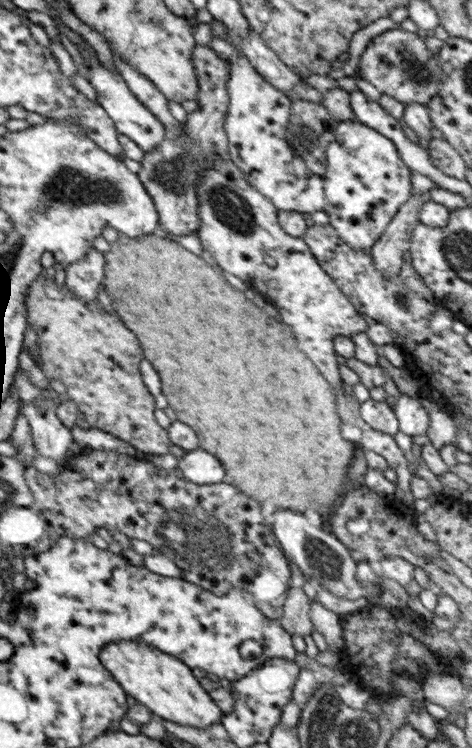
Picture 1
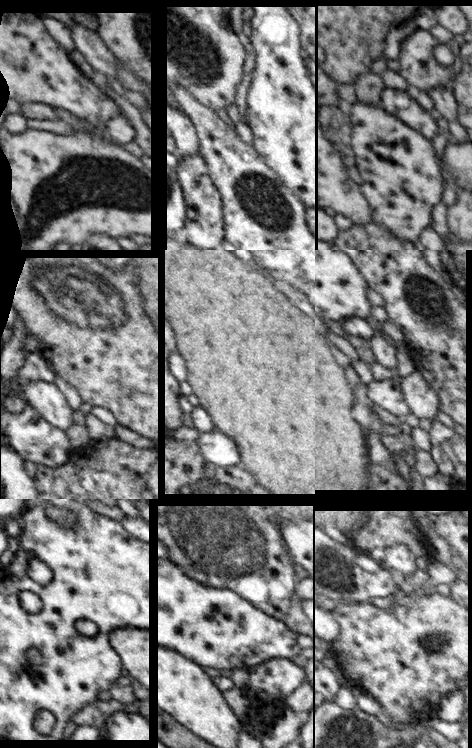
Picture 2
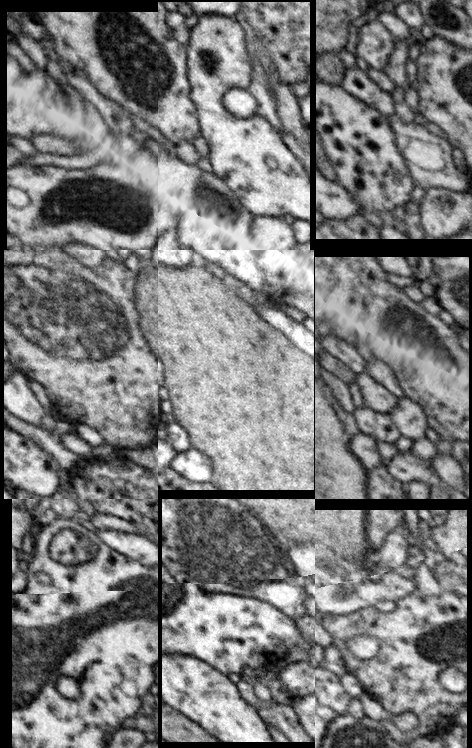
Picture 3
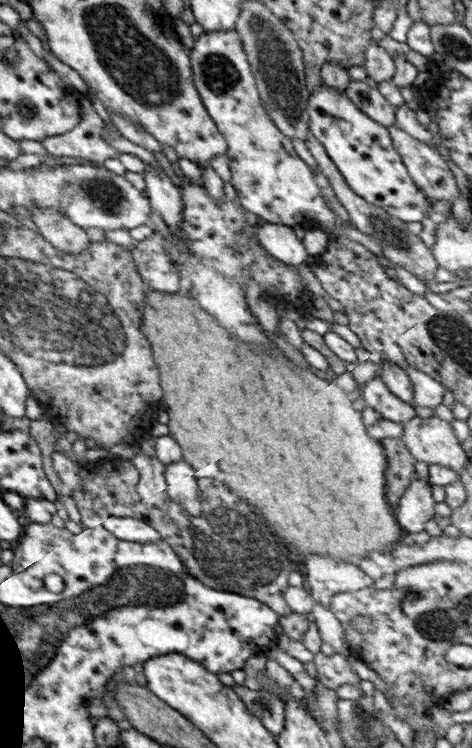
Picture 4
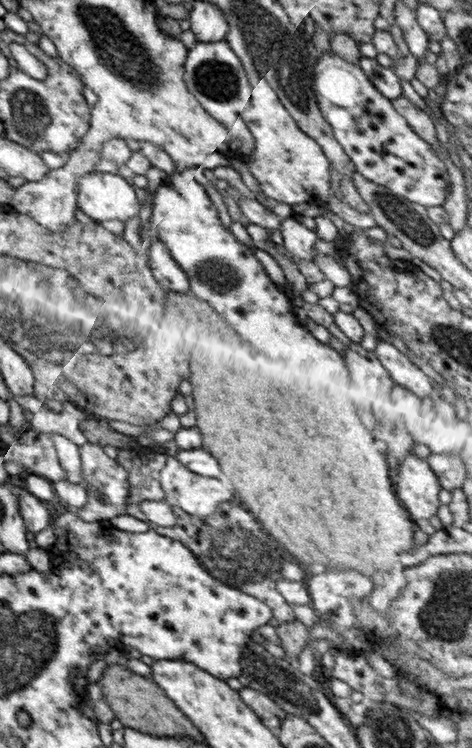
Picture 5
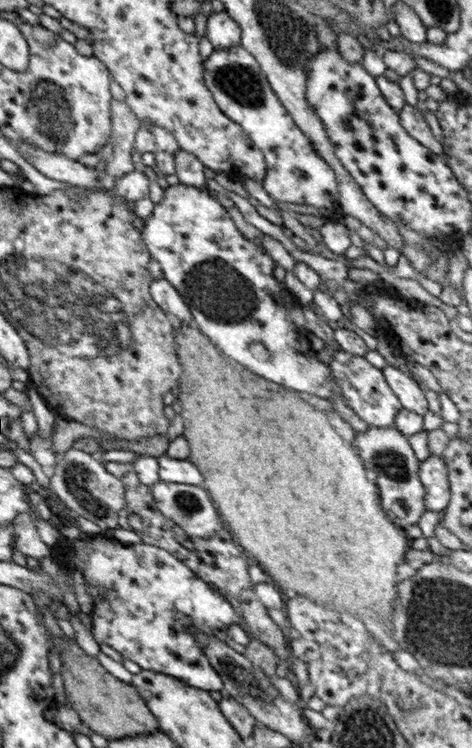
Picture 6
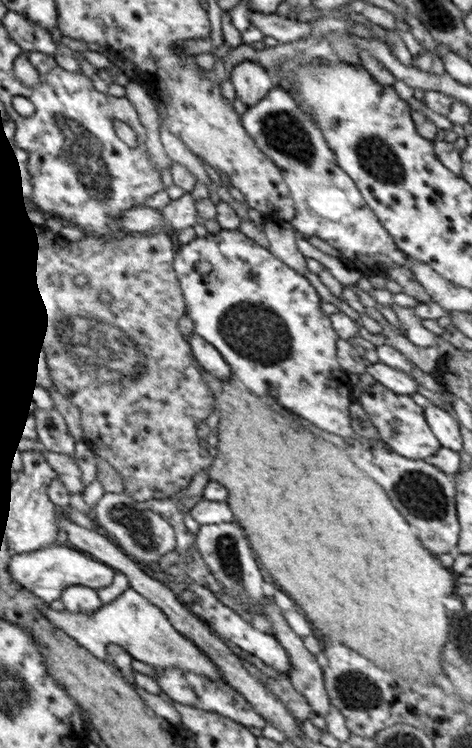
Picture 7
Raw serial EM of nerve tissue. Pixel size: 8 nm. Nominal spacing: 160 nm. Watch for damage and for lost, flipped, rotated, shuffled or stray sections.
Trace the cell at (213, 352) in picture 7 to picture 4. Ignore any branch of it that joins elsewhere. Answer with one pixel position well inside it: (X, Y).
(159, 274)

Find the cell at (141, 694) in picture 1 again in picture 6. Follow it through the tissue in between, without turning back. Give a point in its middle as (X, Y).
(189, 716)

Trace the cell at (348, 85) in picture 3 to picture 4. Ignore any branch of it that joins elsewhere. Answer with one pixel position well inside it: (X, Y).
(370, 101)

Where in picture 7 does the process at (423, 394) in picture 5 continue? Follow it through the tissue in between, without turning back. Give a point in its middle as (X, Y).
(446, 428)

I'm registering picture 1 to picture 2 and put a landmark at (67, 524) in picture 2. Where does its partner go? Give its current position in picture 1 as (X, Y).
(67, 551)

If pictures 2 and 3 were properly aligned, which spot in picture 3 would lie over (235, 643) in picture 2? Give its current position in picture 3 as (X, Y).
(252, 646)

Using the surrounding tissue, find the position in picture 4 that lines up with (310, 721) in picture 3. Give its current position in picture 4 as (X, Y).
(300, 718)

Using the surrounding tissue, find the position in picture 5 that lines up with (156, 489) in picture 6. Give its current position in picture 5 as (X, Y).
(173, 480)

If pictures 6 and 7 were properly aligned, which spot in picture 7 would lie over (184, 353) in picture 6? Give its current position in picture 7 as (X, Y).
(218, 392)

